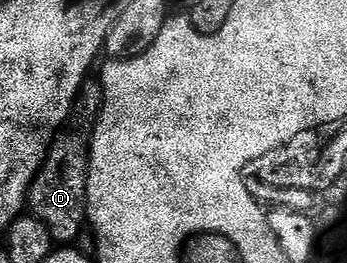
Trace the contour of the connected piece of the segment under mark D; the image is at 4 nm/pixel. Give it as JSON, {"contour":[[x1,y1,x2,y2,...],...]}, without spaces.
{"contour":[[98,79,83,81,83,89,67,121,59,127,59,133,51,142,51,148,43,160,37,178,31,183,29,208,33,215,51,231,52,241,67,246,84,235,87,219,87,171,91,161,91,143,97,126,97,118,103,109,103,86]]}

